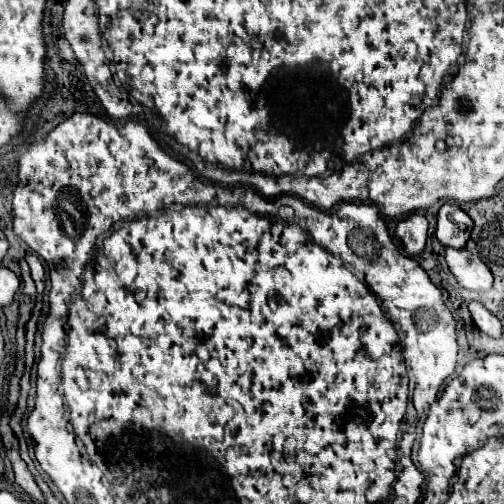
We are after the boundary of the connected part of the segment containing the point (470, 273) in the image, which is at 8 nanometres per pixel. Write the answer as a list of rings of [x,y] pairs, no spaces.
[[[446,248],[446,262],[460,286],[476,292],[490,290],[494,282],[490,268],[478,256],[468,252],[468,248]]]

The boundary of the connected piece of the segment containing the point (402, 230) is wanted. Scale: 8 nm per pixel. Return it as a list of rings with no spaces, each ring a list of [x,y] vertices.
[[[412,214],[396,226],[396,236],[406,254],[416,256],[422,252],[428,236],[428,220],[422,214]]]

